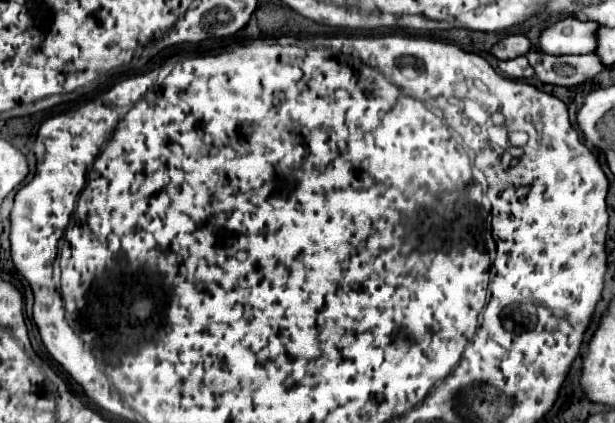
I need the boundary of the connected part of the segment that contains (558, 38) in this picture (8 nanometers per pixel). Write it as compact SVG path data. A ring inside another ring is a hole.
M566 18L546 28L540 36L542 52L560 54L592 54L596 50L596 30L598 22L582 22L576 18Z

